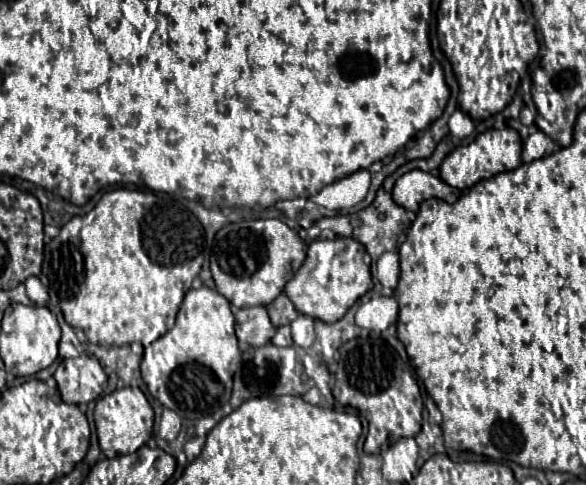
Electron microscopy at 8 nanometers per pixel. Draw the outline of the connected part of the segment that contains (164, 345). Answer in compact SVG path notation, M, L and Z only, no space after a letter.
M201 287L185 293L175 327L145 349L141 375L149 393L163 407L187 419L201 419L213 415L229 401L234 373L241 367L231 303L219 291Z

